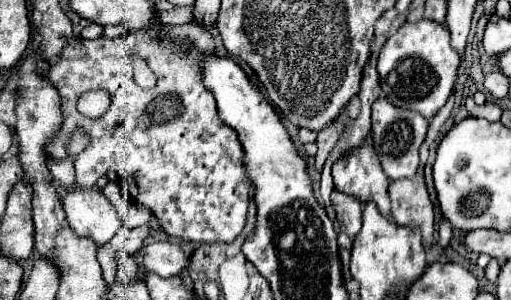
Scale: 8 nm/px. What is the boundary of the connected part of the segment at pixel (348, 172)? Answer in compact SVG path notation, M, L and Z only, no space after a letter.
M370 136L358 150L354 150L350 156L338 160L332 166L332 178L338 192L354 196L356 200L360 200L360 204L374 202L380 214L384 218L390 218L390 198L388 198L390 180L382 172Z

